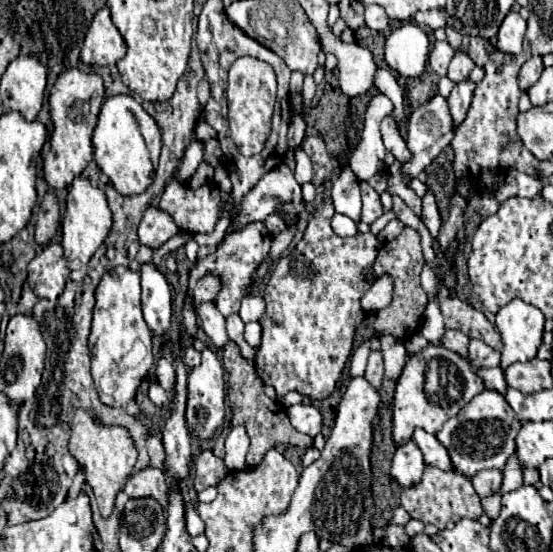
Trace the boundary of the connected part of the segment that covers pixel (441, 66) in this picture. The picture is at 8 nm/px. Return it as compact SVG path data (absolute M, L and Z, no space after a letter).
M435 42L433 50L429 52L429 66L439 74L439 76L445 76L447 74L447 66L451 62L451 58L455 56L455 48L449 46L449 42Z

